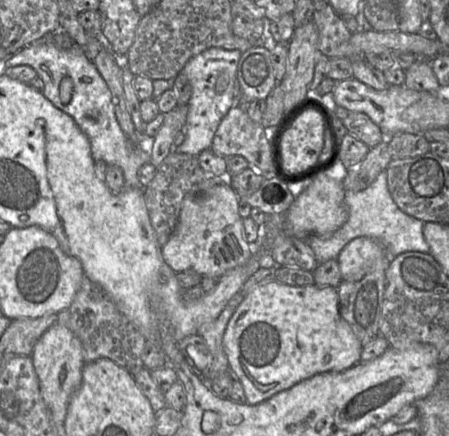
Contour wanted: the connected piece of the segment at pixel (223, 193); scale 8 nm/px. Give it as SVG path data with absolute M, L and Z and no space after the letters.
M232 175L199 194L188 194L182 202L178 223L162 247L164 261L176 272L193 270L203 277L221 277L246 264L252 256L251 245L244 239L243 218L239 215L239 197L230 185Z

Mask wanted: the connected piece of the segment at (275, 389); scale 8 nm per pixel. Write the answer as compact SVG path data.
M272 281L248 293L230 318L223 346L235 379L243 385L246 403L259 404L280 391L326 372L342 372L359 362L363 345L339 311L338 289L331 286L290 286Z

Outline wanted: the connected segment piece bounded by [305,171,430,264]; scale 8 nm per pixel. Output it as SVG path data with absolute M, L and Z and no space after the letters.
M382 171L366 189L358 192L346 191L344 201L348 209L348 219L338 230L329 236L310 235L305 238L314 251L318 264L330 259L337 260L341 250L357 237L374 239L391 259L405 252L430 253L430 247L423 235L425 223L404 213L396 205L388 189L386 171Z

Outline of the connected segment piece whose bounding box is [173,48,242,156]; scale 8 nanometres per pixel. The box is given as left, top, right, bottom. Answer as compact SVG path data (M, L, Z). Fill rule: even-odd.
M209 48L185 64L180 73L189 81L192 93L187 104L185 139L173 151L198 156L202 151L211 148L221 120L233 106L241 103L241 92L237 81L237 66L241 55L239 50Z

